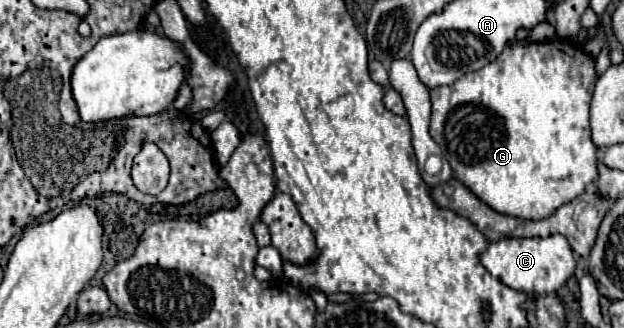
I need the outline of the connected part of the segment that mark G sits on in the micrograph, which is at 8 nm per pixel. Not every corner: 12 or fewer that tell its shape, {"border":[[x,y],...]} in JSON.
{"border":[[580,46],[430,90],[454,178],[542,220],[598,178]]}

